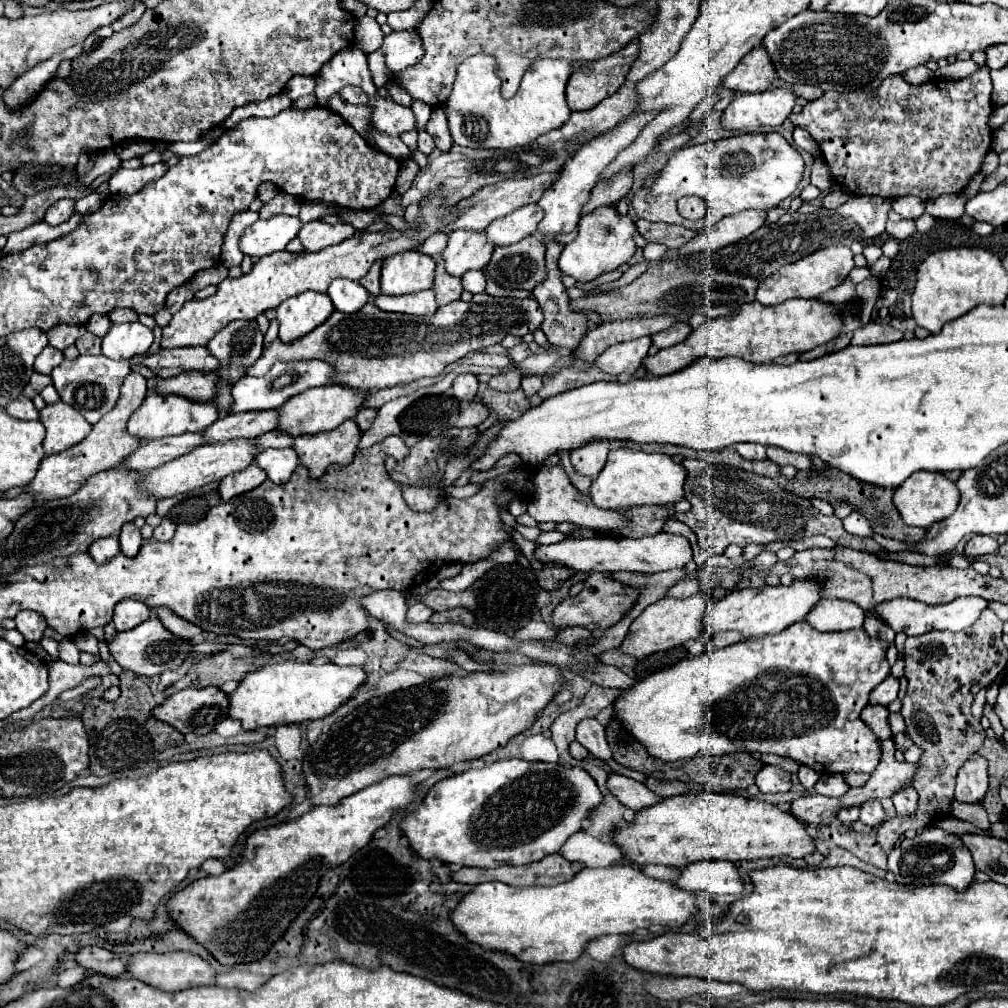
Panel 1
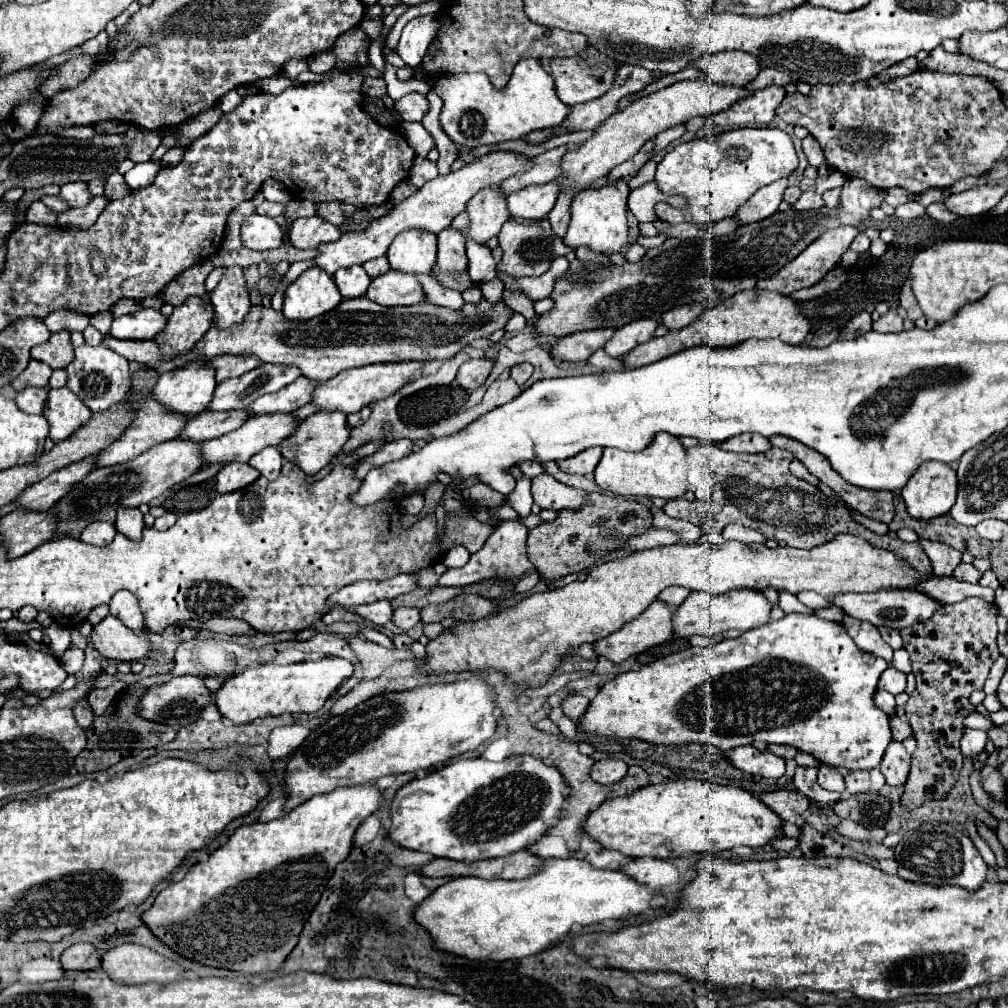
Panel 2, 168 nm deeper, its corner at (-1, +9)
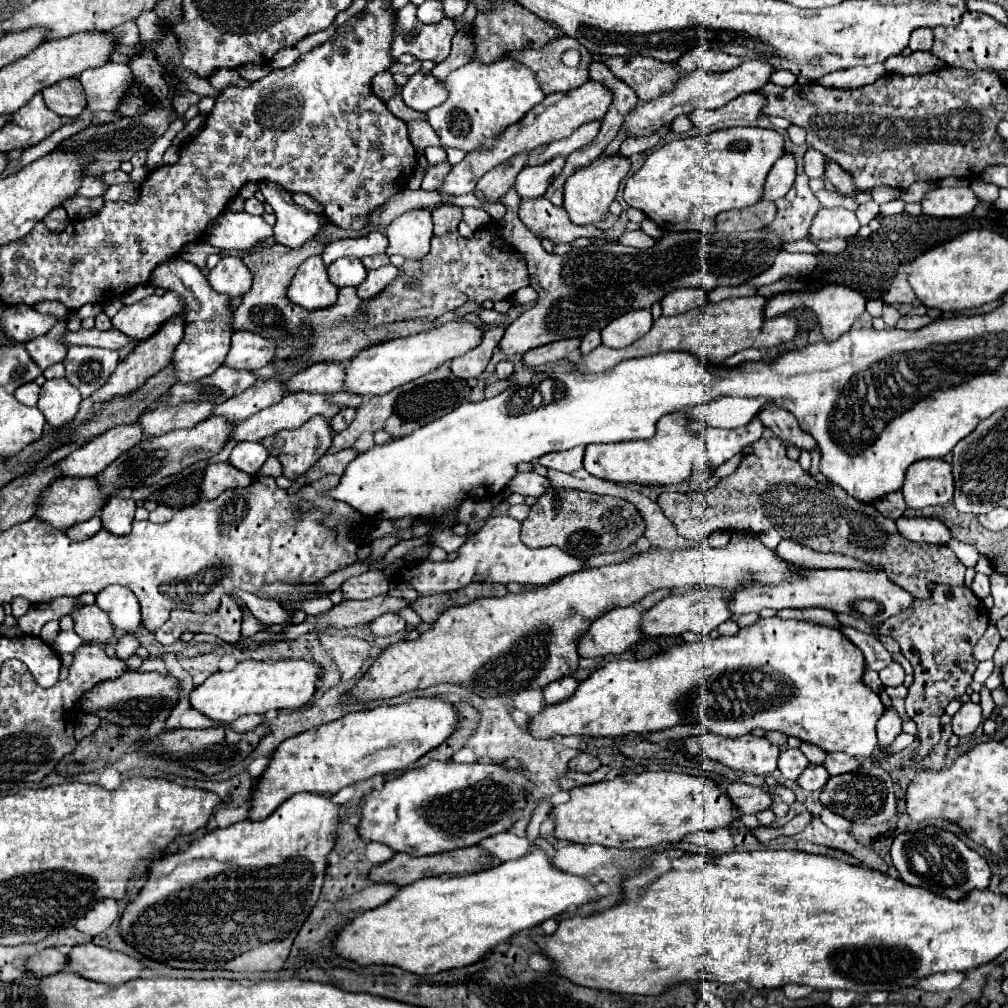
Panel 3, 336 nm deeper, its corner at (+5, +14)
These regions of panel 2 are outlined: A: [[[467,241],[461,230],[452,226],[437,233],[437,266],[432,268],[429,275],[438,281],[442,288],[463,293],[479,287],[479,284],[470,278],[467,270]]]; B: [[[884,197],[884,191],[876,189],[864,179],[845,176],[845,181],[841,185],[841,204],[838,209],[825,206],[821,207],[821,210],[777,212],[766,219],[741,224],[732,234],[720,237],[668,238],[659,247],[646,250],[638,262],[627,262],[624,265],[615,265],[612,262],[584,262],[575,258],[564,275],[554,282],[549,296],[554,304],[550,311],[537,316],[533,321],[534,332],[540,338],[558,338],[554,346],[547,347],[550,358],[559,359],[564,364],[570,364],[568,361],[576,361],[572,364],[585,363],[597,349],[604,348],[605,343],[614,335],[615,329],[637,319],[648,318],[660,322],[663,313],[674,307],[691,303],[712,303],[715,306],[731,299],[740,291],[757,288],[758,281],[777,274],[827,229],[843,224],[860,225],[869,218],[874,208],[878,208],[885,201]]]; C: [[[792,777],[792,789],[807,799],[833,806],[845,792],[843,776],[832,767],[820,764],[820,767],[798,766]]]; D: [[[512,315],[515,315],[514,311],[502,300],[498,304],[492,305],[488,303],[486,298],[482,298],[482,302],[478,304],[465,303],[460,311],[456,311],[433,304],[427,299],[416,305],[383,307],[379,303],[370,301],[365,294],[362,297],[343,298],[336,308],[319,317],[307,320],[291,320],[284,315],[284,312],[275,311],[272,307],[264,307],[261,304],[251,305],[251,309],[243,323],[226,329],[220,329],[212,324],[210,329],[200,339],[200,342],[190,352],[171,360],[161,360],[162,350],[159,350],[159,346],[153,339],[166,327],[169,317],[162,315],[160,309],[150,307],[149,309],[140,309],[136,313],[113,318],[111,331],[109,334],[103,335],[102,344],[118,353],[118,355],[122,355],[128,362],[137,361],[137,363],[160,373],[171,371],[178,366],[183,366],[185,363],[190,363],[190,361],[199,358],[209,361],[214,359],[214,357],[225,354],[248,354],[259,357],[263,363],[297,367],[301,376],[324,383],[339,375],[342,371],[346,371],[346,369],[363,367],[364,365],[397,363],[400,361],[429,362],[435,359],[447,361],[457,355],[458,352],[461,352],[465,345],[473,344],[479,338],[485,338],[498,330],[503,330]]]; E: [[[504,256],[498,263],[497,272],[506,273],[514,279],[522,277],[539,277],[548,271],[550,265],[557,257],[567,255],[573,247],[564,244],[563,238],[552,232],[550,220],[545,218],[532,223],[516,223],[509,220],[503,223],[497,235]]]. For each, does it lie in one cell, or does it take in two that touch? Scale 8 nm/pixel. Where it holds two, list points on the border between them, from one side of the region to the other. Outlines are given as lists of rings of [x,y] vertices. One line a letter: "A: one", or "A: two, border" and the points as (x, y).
A: two, border (437, 266), (444, 271), (466, 270)
B: two, border (614, 329), (606, 327), (579, 330), (558, 338)
C: two, border (818, 768), (816, 773), (817, 784), (842, 795)
D: two, border (108, 334), (117, 338), (152, 340)
E: one

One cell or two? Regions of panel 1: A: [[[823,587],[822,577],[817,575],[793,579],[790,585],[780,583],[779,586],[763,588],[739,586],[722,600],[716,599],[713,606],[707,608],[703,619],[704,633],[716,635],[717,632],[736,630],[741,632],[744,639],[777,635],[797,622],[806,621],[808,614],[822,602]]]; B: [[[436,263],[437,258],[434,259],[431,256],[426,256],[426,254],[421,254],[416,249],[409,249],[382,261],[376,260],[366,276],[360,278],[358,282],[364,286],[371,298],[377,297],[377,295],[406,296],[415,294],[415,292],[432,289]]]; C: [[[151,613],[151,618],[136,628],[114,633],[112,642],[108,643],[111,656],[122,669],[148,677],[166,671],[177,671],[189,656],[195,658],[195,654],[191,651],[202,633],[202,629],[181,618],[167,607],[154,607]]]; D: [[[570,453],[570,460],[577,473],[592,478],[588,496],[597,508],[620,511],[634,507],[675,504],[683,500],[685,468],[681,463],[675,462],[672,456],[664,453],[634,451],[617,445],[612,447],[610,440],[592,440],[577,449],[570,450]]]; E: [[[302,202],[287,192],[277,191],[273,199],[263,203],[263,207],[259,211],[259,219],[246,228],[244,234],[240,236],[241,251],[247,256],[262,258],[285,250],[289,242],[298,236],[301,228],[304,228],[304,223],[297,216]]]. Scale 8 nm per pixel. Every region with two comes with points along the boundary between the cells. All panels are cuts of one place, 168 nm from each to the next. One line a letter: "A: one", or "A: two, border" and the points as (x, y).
A: one
B: two, border (382, 261), (379, 272), (380, 294)
C: two, border (152, 615), (176, 636), (194, 642)
D: two, border (612, 447), (607, 454), (603, 467), (592, 479)
E: two, border (296, 216), (278, 213), (267, 218), (259, 217)

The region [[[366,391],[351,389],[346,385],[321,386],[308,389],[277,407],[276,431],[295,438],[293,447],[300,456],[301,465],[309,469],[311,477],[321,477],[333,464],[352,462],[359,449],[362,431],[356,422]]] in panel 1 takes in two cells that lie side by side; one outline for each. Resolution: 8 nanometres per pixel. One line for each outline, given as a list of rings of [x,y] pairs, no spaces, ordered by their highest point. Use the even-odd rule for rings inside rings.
[[[346,385],[321,386],[308,389],[277,407],[278,422],[276,431],[284,432],[291,438],[305,434],[317,434],[334,430],[349,418],[355,418],[362,407],[366,391],[351,389]]]
[[[349,418],[334,430],[297,436],[293,444],[301,465],[309,469],[311,477],[321,477],[333,464],[352,462],[359,449],[362,431],[355,418]]]

